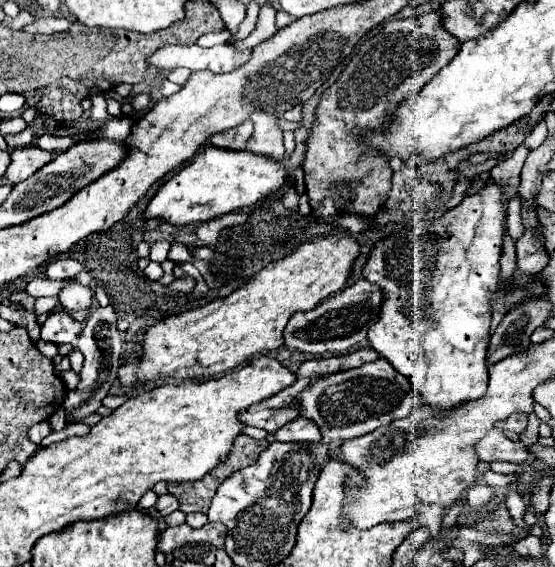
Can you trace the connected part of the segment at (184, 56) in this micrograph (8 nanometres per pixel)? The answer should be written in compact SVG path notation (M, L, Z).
M224 43L216 47L200 47L200 45L166 45L156 49L148 57L148 65L164 71L172 71L178 67L188 67L192 71L210 69L214 73L226 73L248 61L248 51L236 51L234 45Z

